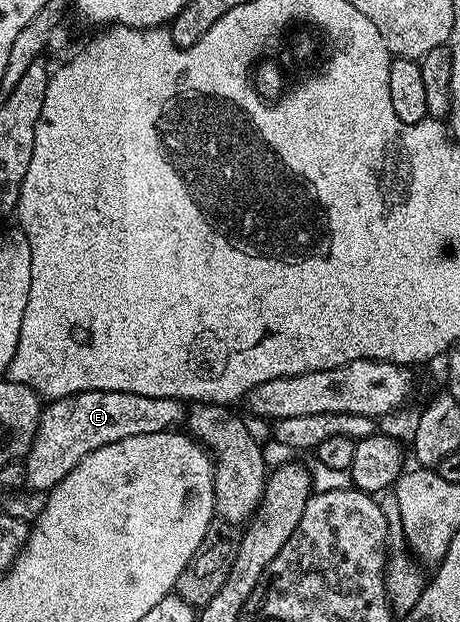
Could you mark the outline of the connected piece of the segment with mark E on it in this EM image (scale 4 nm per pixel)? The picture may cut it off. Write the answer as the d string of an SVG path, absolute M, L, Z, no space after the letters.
M78 392L72 396L62 396L60 400L52 400L40 411L38 430L23 464L26 487L35 492L48 491L93 450L112 445L121 438L136 437L137 434L172 431L186 421L186 413L186 405L180 400L149 398L128 392Z

